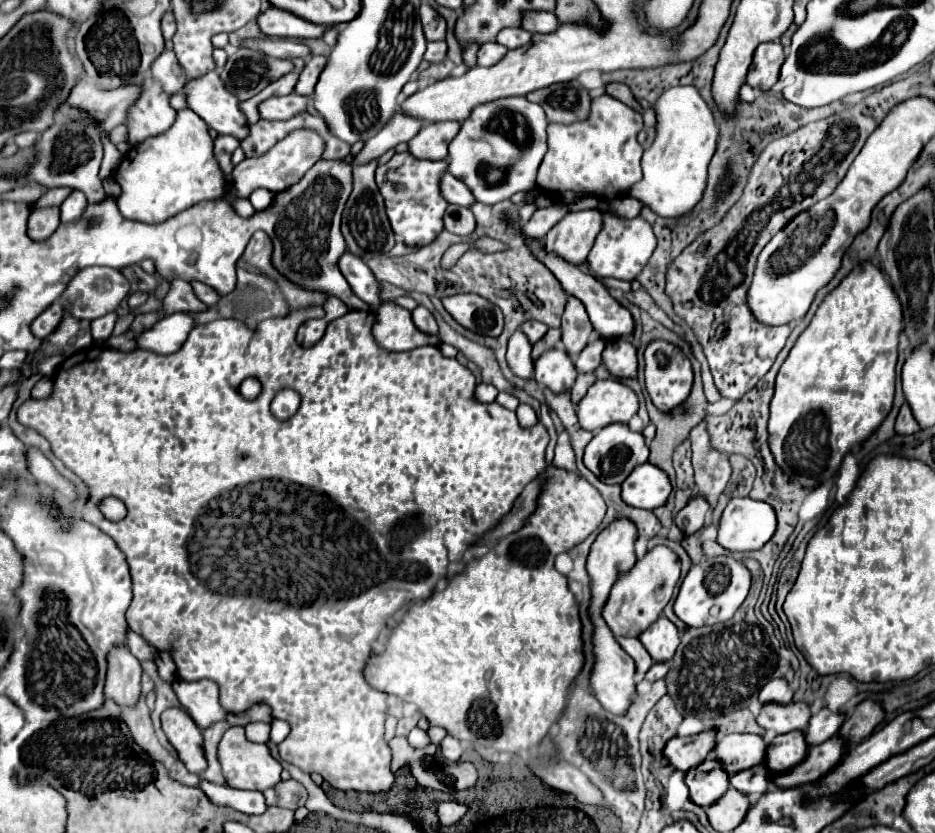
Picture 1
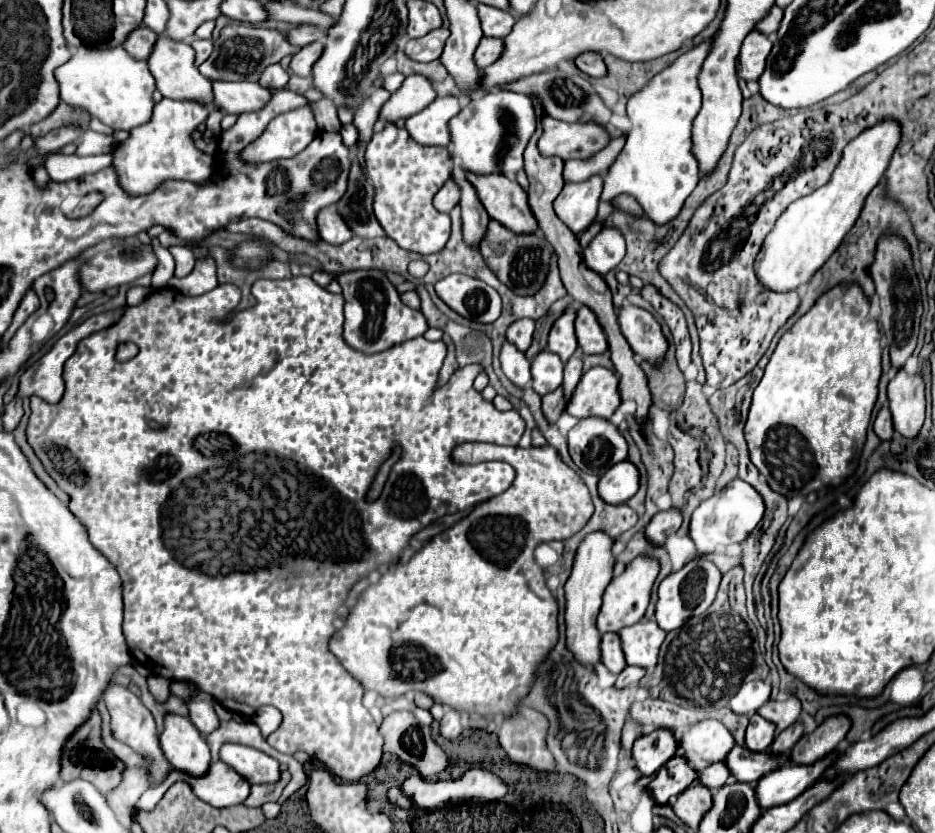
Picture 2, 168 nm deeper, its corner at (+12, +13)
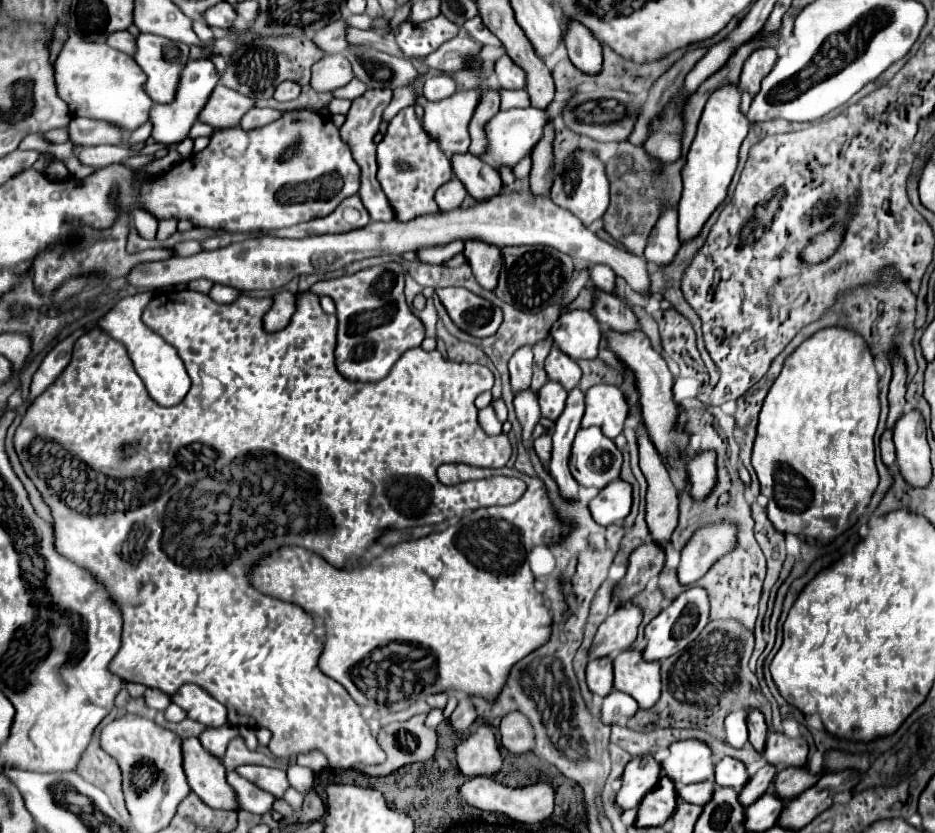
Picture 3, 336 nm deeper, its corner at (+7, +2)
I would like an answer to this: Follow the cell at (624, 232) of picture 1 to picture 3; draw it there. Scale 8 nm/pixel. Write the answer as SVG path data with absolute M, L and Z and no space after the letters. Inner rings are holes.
M593 265L591 267L591 281L607 293L615 291L615 273L607 265Z

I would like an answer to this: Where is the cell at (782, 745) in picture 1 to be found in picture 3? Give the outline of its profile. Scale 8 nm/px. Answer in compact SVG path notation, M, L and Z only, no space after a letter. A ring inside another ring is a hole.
M747 709L747 729L749 729L749 741L757 751L763 751L765 739L767 739L767 725L763 715L757 709Z

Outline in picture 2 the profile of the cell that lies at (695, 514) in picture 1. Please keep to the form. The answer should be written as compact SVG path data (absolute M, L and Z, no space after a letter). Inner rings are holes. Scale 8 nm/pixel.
M670 508L670 510L666 510L666 512L658 512L658 514L650 520L650 524L648 524L648 528L646 528L646 536L648 536L648 540L652 540L654 544L664 544L666 536L668 536L670 532L676 532L680 526L682 526L682 512Z

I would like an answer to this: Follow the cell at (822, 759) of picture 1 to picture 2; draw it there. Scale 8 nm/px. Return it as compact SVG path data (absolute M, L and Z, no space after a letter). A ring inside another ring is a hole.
M734 746L726 758L730 774L738 782L758 782L764 774L782 768L788 764L788 754L784 758L776 758L774 754L768 752L752 752L746 746Z

